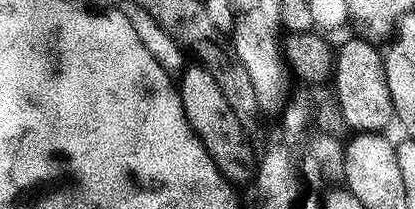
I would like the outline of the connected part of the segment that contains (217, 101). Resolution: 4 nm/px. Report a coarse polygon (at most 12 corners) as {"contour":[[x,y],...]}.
{"contour":[[203,63],[177,81],[195,136],[240,183],[252,138]]}

